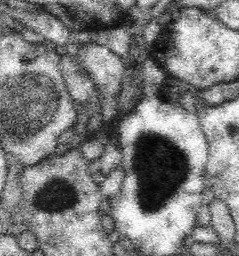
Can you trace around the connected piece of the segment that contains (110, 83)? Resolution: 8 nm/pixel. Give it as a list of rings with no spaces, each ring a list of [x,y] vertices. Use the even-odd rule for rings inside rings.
[[[93,42],[82,45],[77,56],[79,64],[101,92],[101,115],[103,118],[115,118],[120,111],[118,92],[126,72],[123,58]]]

